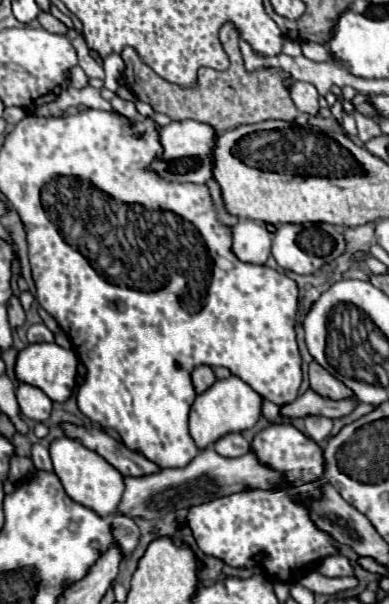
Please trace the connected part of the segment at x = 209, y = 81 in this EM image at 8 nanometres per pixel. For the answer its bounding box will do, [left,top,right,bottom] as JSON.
[121,23,299,131]

